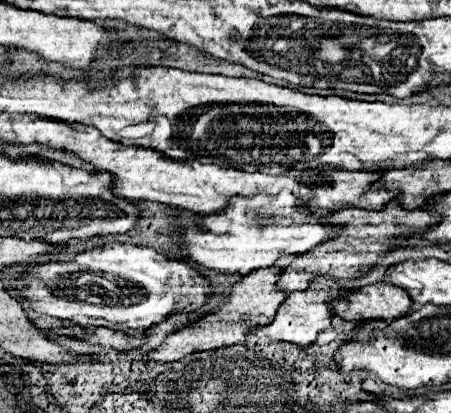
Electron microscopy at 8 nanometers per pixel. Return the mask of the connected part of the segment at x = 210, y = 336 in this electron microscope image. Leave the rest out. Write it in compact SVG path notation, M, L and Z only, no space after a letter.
M273 264L269 268L263 270L255 270L247 276L241 278L239 284L231 286L233 292L229 294L227 302L223 304L221 310L201 318L199 322L195 322L189 328L183 328L171 336L165 338L165 342L161 344L159 350L151 352L149 358L155 362L175 362L181 360L187 354L193 352L201 352L201 350L217 350L217 348L227 348L227 346L235 346L235 344L247 344L247 336L255 326L265 326L271 324L275 320L275 314L279 310L279 306L285 302L287 292L277 288L277 280L279 280L279 272L283 272L285 268L279 264Z

